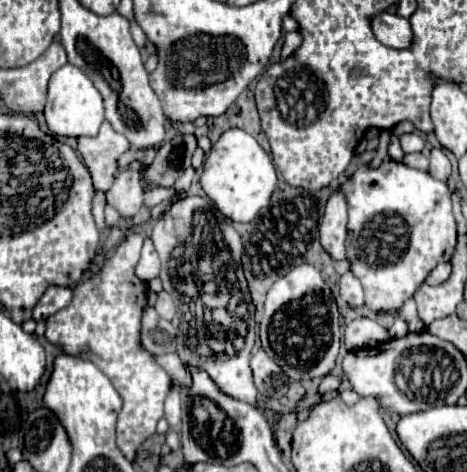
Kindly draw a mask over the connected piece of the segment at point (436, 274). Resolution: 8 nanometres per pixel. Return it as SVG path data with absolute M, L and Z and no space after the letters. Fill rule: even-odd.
M439 263L439 267L435 267L431 273L429 273L429 277L427 277L427 285L441 285L443 281L447 281L449 279L449 275L451 275L451 263Z

